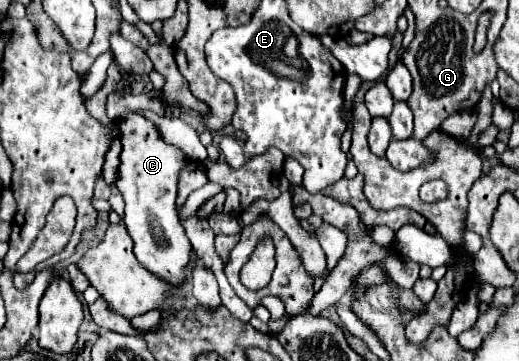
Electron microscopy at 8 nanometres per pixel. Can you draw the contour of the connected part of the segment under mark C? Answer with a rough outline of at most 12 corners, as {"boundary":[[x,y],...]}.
{"boundary":[[137,113],[119,119],[115,185],[147,271],[187,281],[175,199],[187,155]]}

